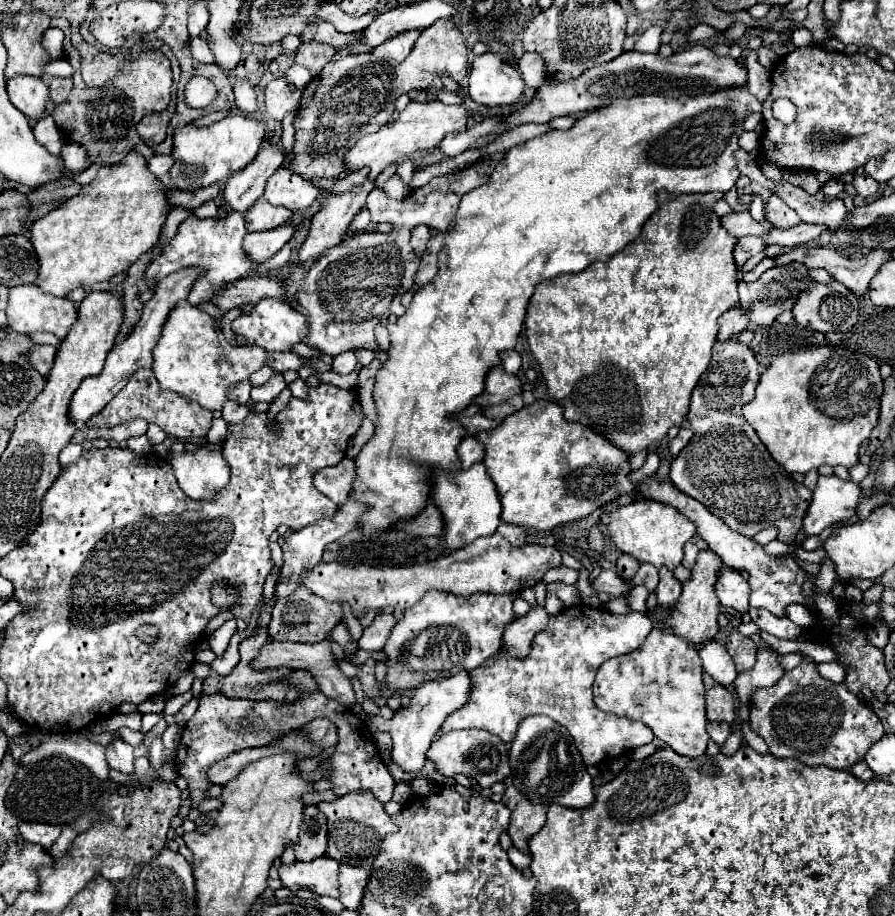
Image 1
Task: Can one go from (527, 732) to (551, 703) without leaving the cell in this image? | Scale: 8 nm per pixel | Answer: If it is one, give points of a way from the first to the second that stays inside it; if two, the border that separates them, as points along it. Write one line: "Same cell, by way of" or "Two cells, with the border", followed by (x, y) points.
Two cells, with the border (508, 745), (512, 744), (512, 741), (516, 738), (518, 727), (526, 717), (547, 715), (560, 723), (560, 725), (566, 726), (587, 766)

